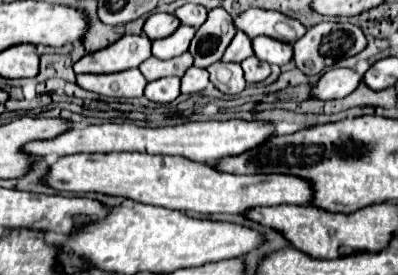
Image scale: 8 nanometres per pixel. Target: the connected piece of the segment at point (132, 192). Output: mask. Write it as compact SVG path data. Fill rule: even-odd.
M138 152L80 153L58 158L50 166L44 182L58 192L102 192L112 196L126 196L142 204L182 212L192 210L200 214L244 214L254 206L312 204L314 200L310 182L304 178L294 178L292 174L222 174L216 166L190 162L188 158Z

